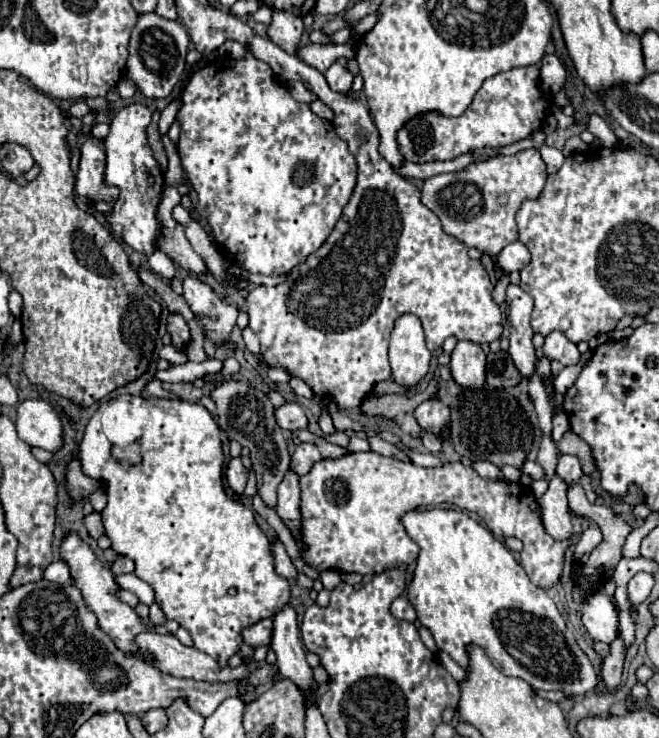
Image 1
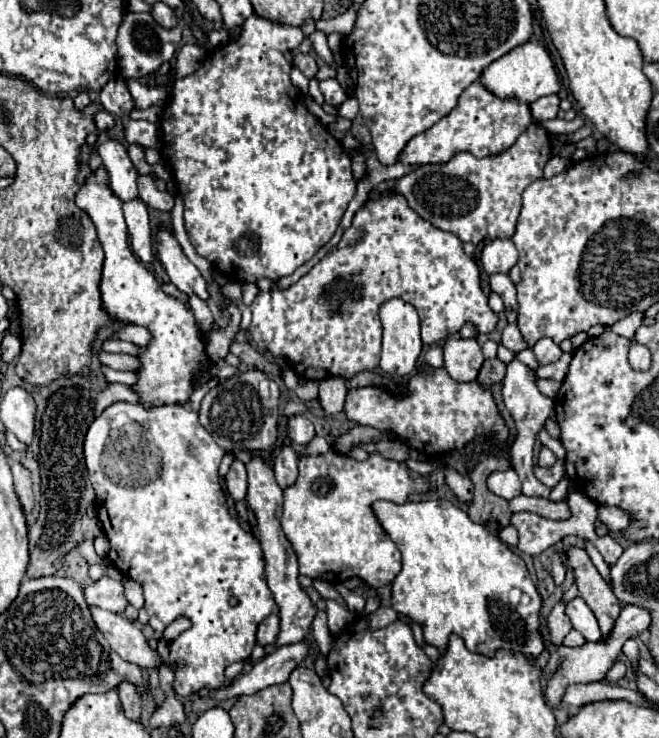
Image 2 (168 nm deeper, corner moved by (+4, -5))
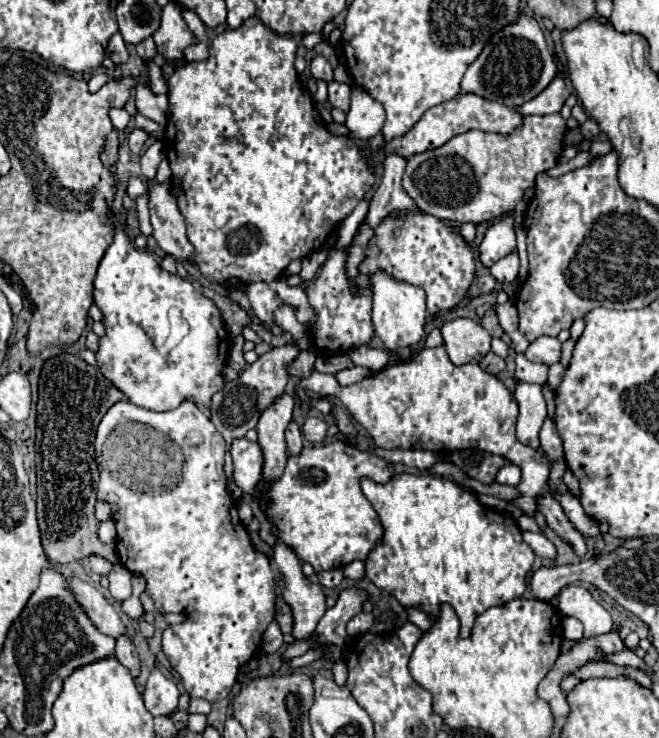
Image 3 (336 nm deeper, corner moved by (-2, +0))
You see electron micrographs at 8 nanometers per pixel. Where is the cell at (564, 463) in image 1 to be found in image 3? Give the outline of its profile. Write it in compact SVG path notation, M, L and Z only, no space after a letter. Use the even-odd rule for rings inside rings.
M423 347L415 357L403 363L395 363L389 367L383 367L379 373L371 373L359 383L353 385L339 385L335 375L317 373L313 371L307 379L303 379L305 389L321 395L321 397L337 397L353 415L357 423L361 423L373 437L377 447L383 449L429 449L435 453L441 451L461 451L461 449L473 449L477 445L479 449L487 453L495 453L505 457L507 461L515 463L521 469L521 481L517 485L519 497L513 499L513 505L519 507L525 515L533 513L533 497L547 491L547 479L549 479L549 467L551 461L537 449L531 449L517 441L515 437L515 423L519 417L519 407L515 401L515 395L499 381L495 375L481 371L477 363L467 365L453 365L451 359L445 353L445 347Z

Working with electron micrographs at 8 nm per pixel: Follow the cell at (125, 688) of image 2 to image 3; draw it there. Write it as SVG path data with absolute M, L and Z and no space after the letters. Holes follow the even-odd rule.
M119 635L115 643L115 657L131 671L133 677L139 675L139 659L135 653L135 647L127 635Z

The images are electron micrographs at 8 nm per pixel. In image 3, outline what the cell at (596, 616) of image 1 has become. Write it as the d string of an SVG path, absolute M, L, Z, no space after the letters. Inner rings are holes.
M569 585L559 591L557 595L557 611L561 615L577 617L583 625L583 637L580 640L564 639L561 647L562 652L569 651L576 643L583 642L589 637L599 637L613 631L613 619L609 611L605 611L585 587Z

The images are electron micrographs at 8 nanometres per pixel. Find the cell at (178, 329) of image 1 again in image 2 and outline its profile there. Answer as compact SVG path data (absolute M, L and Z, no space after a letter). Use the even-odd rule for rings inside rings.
M105 166L97 168L95 172L89 174L89 178L85 180L85 184L79 188L77 196L75 196L75 204L77 208L81 208L83 212L89 214L91 222L97 228L101 246L105 250L105 266L103 266L103 278L101 278L101 300L105 310L109 312L109 316L113 320L123 320L123 322L131 322L131 324L139 324L145 326L151 334L153 340L149 342L149 346L145 348L145 354L139 356L141 360L141 370L139 374L139 382L133 386L133 390L137 390L141 394L141 404L143 406L155 406L155 404L185 404L189 400L189 394L193 392L193 380L199 372L209 368L209 356L205 352L205 342L201 338L201 330L193 318L193 312L189 310L189 306L185 306L183 302L167 296L159 282L155 280L155 276L145 268L145 264L131 254L129 250L129 242L127 242L127 224L123 218L123 202L121 198L111 190L109 184L109 172Z

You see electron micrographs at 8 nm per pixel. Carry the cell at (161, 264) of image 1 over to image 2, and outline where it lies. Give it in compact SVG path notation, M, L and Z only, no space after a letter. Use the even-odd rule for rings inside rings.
M129 200L123 204L129 236L131 236L131 248L137 254L137 258L145 264L153 264L155 252L153 252L153 238L151 238L151 226L147 216L147 206L141 200Z

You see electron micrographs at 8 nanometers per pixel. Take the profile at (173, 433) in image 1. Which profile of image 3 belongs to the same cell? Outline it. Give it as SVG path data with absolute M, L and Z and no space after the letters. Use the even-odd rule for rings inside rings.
M117 401L101 419L99 429L96 431L95 438L95 460L99 465L99 473L101 473L101 481L97 487L97 499L99 501L107 501L113 509L113 521L117 525L117 553L121 563L131 571L131 573L141 573L147 579L147 595L153 599L155 609L161 613L183 613L187 615L187 619L183 623L177 625L167 625L163 631L163 651L169 657L173 669L181 675L181 683L185 687L185 691L191 697L203 697L211 703L221 701L229 695L231 687L235 685L237 679L237 671L241 665L245 665L253 653L257 651L257 647L261 645L263 633L267 629L267 625L273 621L275 617L275 573L269 565L269 559L253 549L253 543L237 515L237 509L231 501L231 495L227 491L227 481L225 481L225 471L223 471L223 457L227 451L227 443L223 439L223 435L215 429L215 425L211 423L211 419L191 401L181 403L177 409L171 411L149 411L149 409L141 409L131 405L129 401Z

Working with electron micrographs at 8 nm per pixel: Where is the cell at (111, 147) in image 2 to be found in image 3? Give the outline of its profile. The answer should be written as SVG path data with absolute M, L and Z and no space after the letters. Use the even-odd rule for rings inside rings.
M131 179L129 181L129 187L127 187L127 195L131 197L131 199L137 199L137 197L141 197L141 195L145 195L147 193L147 185L141 181L141 179Z

